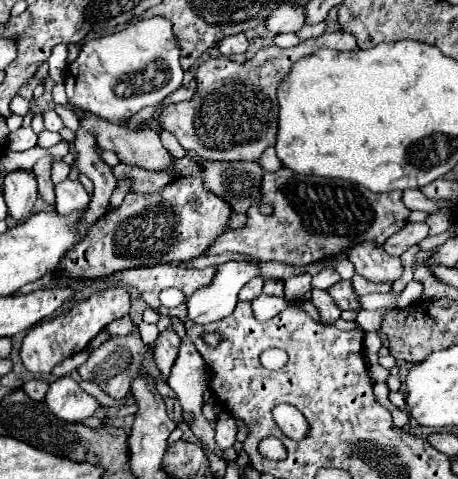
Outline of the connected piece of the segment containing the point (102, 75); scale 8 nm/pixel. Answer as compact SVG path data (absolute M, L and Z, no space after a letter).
M161 16L139 20L121 32L91 40L83 46L79 58L65 74L67 96L75 106L119 124L145 106L161 104L171 92L181 88L183 70L179 56L181 48L169 20Z

